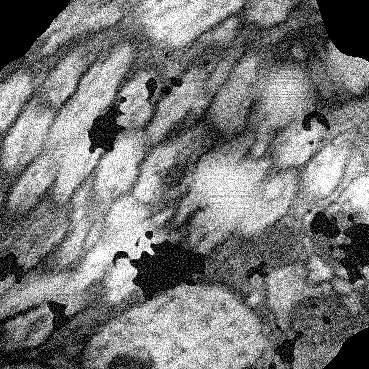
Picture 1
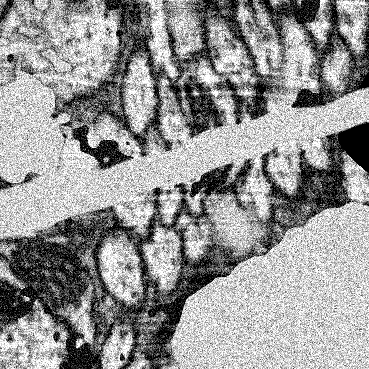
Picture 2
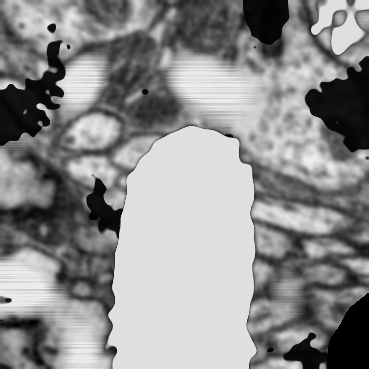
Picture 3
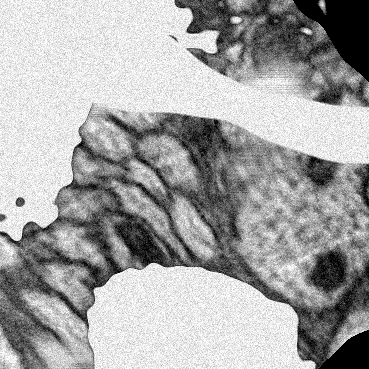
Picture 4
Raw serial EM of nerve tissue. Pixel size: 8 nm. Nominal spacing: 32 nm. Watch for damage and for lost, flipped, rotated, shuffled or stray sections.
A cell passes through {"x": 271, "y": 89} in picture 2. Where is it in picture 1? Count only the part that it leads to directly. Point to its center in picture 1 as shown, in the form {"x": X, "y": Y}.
{"x": 135, "y": 101}

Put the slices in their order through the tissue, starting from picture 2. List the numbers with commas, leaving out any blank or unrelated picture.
2, 3, 4, 1

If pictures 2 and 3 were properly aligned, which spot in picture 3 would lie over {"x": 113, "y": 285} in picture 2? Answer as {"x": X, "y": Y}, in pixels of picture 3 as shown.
{"x": 87, "y": 121}

